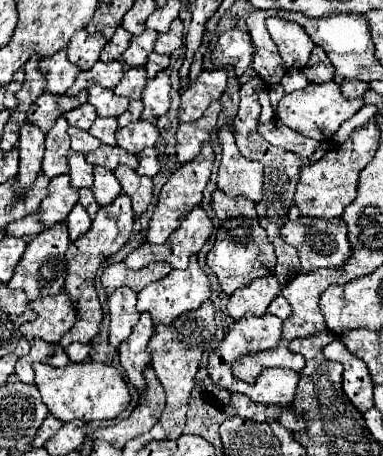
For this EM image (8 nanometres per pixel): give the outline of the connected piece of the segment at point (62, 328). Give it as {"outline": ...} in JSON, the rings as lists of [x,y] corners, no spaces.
{"outline":[[[59,292],[55,298],[39,298],[39,302],[29,302],[29,308],[37,314],[35,322],[21,328],[23,336],[29,340],[43,338],[49,344],[57,344],[75,324],[75,308],[65,292]]]}

